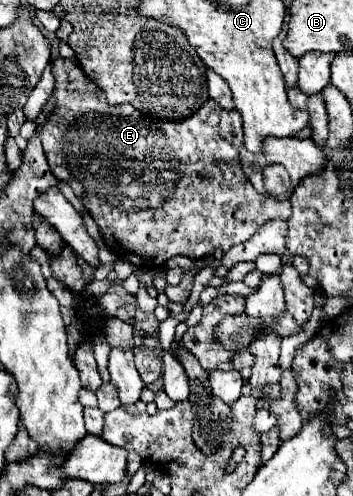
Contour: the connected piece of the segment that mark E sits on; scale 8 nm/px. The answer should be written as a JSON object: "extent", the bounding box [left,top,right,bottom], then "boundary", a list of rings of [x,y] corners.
{"extent":[40,60,292,270],"boundary":[[[54,60],[52,74],[56,80],[52,90],[54,108],[40,130],[50,170],[70,184],[118,258],[144,270],[156,270],[178,254],[200,260],[214,250],[228,252],[234,244],[250,240],[264,222],[274,218],[288,220],[292,212],[290,202],[258,194],[242,172],[238,148],[244,136],[242,118],[236,110],[222,110],[216,100],[208,100],[190,118],[166,122],[140,114],[130,104],[110,106],[104,92],[72,60]]]}

